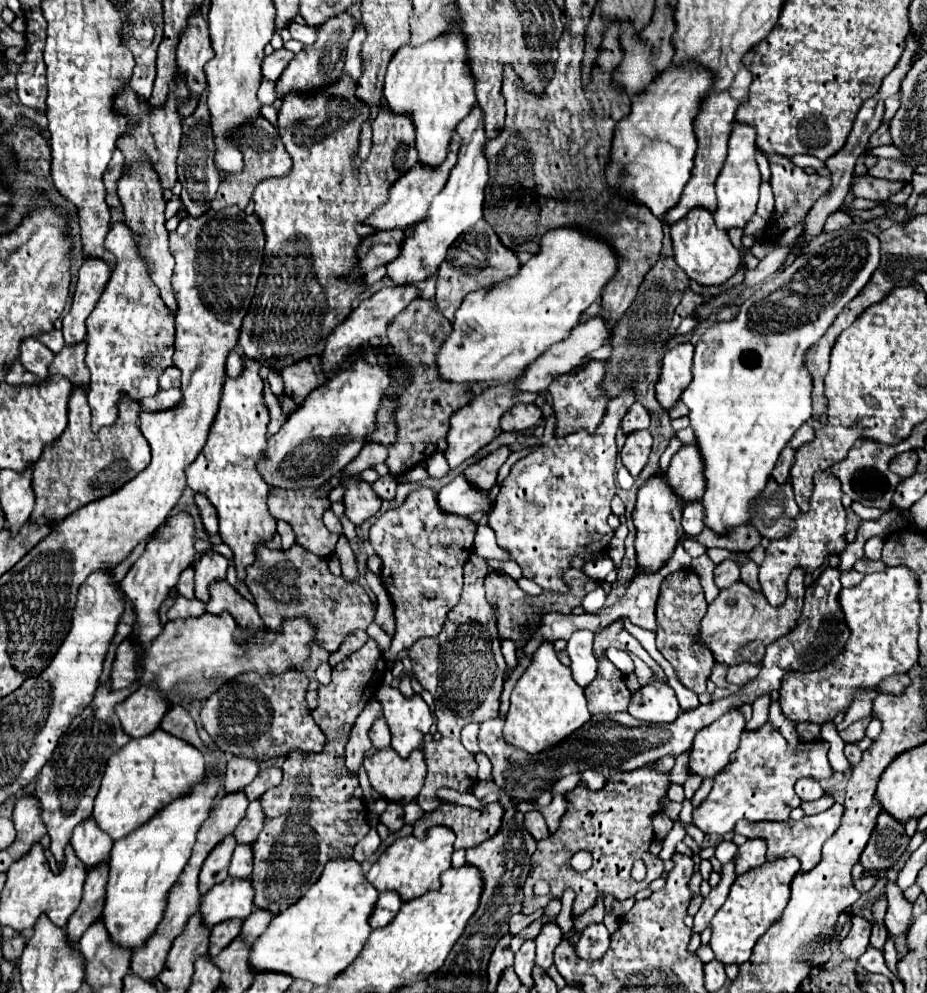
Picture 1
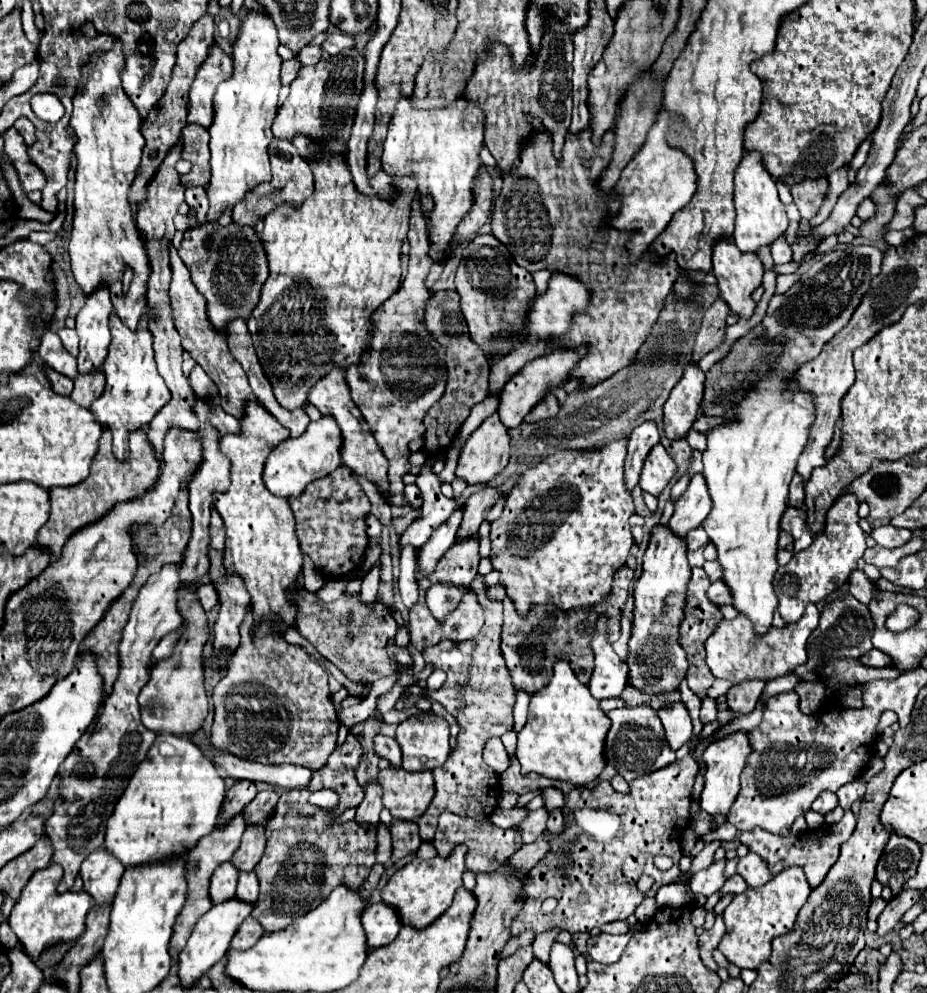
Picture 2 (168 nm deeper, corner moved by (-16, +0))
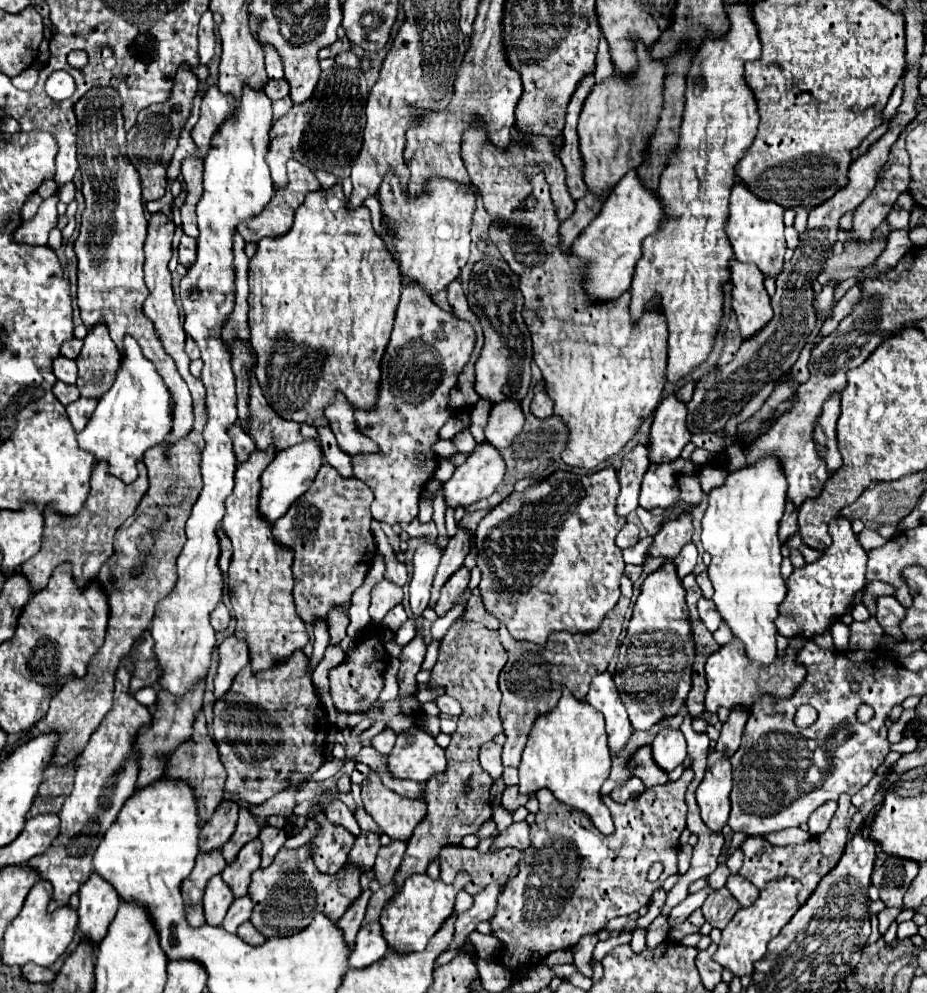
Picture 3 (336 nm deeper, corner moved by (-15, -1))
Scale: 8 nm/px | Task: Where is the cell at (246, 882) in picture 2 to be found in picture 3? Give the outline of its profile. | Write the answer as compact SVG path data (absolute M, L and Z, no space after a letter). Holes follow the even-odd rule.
M249 894L243 896L243 898L235 898L229 912L227 912L227 916L225 916L225 920L223 920L223 928L227 932L235 934L239 924L243 924L251 918L251 912L253 912L253 902L251 902Z

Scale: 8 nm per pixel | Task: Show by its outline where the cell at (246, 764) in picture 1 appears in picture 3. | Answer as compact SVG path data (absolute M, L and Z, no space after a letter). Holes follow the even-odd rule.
M223 800L215 808L215 812L207 820L207 824L203 824L203 828L201 828L199 850L209 852L213 848L223 846L229 840L229 836L235 832L237 816L239 816L239 804L231 802L231 800Z

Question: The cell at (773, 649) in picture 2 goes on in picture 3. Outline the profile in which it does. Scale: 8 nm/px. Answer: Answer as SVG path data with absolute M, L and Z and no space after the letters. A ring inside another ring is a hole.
M803 636L793 638L785 650L785 656L781 658L777 656L775 662L771 662L771 666L755 666L755 662L751 662L747 654L743 654L743 642L737 642L737 638L721 646L721 650L711 654L705 664L705 674L707 674L707 684L709 684L709 690L705 696L707 712L717 712L719 706L725 706L725 708L753 706L753 702L765 692L777 698L789 698L807 676L805 666L799 666L799 662L795 662L799 648L805 646L805 642L807 640L803 640Z

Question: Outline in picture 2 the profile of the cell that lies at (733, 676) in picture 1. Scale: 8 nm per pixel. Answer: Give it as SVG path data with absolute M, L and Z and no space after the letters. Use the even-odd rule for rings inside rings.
M744 681L744 685L730 687L730 691L726 693L726 705L732 711L732 717L728 723L754 711L764 685L766 685L764 681Z

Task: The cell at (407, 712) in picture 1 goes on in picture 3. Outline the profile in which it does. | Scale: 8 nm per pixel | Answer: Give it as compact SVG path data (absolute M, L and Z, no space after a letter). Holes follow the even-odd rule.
M421 728L415 730L415 738L409 738L407 744L395 744L389 754L389 770L395 778L409 778L415 782L427 782L433 774L445 770L445 750Z

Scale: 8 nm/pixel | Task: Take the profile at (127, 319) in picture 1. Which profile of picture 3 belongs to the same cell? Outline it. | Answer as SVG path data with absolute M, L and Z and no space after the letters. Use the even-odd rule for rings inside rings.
M127 336L123 342L123 356L117 370L117 378L101 398L91 414L85 430L77 436L79 446L95 454L97 460L109 462L109 472L123 482L133 482L137 478L135 464L143 458L143 452L171 432L171 409L169 392L153 362L141 354L139 344Z

